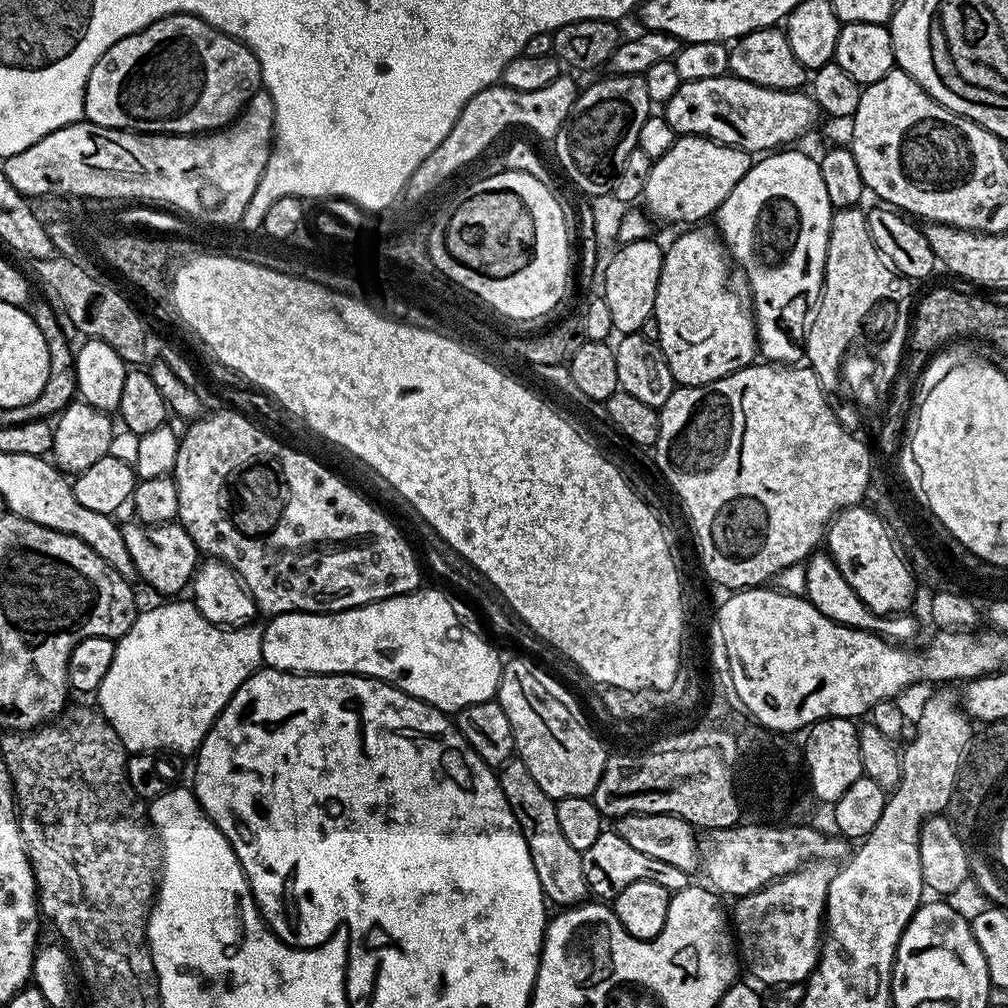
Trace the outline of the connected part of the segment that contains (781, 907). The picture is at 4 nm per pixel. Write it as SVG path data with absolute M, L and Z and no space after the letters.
M813 862L803 868L766 884L756 892L739 897L735 901L736 909L730 912L730 928L738 941L738 952L742 964L752 971L751 979L764 986L773 984L804 984L820 960L820 946L824 930L824 914L828 887L832 881L832 872L823 863Z

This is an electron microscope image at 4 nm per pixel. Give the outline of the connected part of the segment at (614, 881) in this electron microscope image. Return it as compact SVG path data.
M605 830L590 846L590 850L580 853L582 858L582 874L586 874L586 886L593 897L604 902L615 901L617 894L626 890L630 882L658 882L671 894L689 887L689 873L678 866L670 866L670 862L662 862L662 858L650 858L650 854L642 854L642 850L634 850L626 838L622 838L615 830Z

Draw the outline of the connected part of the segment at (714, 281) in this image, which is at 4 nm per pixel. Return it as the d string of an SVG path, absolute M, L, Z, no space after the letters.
M692 226L684 232L672 245L667 245L664 253L664 261L662 262L662 274L658 278L658 294L656 295L656 310L655 318L658 322L658 343L662 354L666 358L666 362L670 366L670 374L673 381L677 385L685 388L693 388L694 386L702 386L703 384L709 384L715 380L721 380L736 372L739 368L746 368L749 364L753 363L758 356L758 341L756 339L756 326L754 323L753 313L750 311L749 305L740 301L740 296L734 289L728 285L728 264L730 265L730 257L721 241L718 239L717 233L708 226Z

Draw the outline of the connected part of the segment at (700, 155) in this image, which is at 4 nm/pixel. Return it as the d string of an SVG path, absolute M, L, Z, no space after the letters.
M680 136L662 158L652 162L650 178L646 178L644 187L643 207L657 221L680 224L685 220L688 226L707 221L704 219L707 216L709 219L719 210L730 190L742 182L753 163L753 157L740 148L731 148L705 136Z

